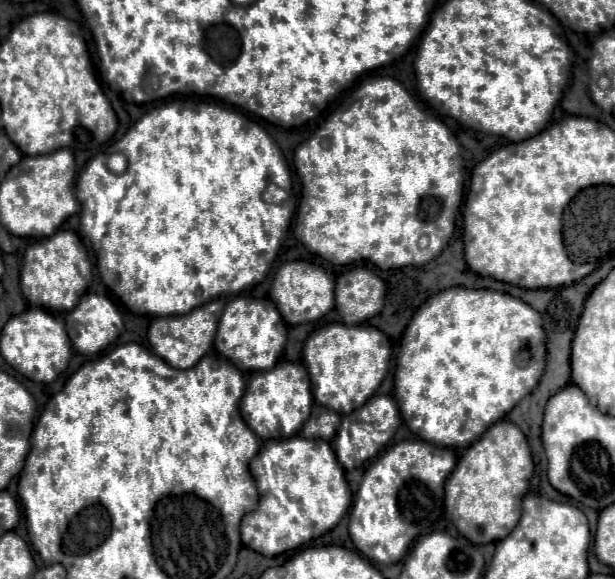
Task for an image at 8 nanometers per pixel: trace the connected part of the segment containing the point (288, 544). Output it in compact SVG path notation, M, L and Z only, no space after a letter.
M304 438L266 440L250 468L258 484L260 504L242 518L242 542L264 556L278 556L326 534L350 508L352 496L344 470L326 442Z

